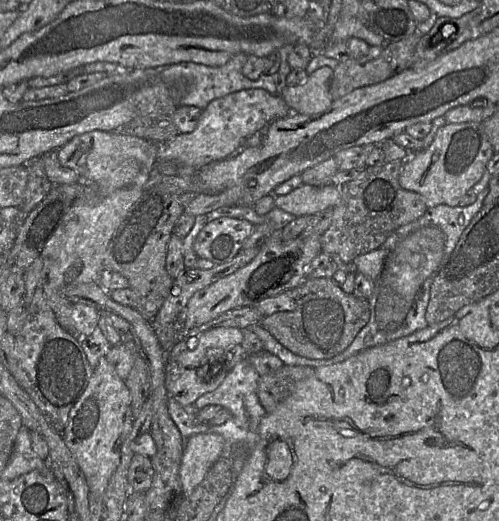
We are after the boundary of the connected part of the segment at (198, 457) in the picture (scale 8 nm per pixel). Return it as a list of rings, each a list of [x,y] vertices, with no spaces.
[[[198,433],[187,439],[179,470],[185,497],[203,481],[223,448],[224,438],[217,433]]]

